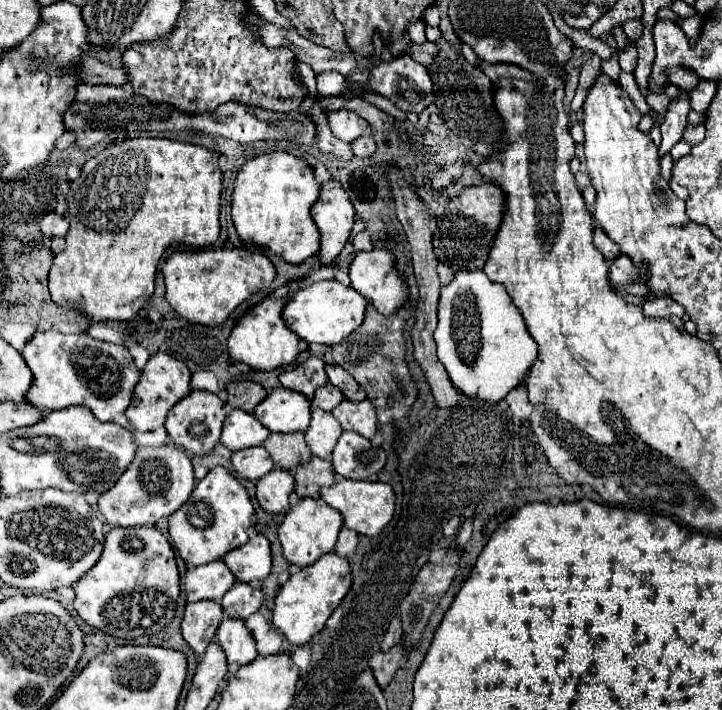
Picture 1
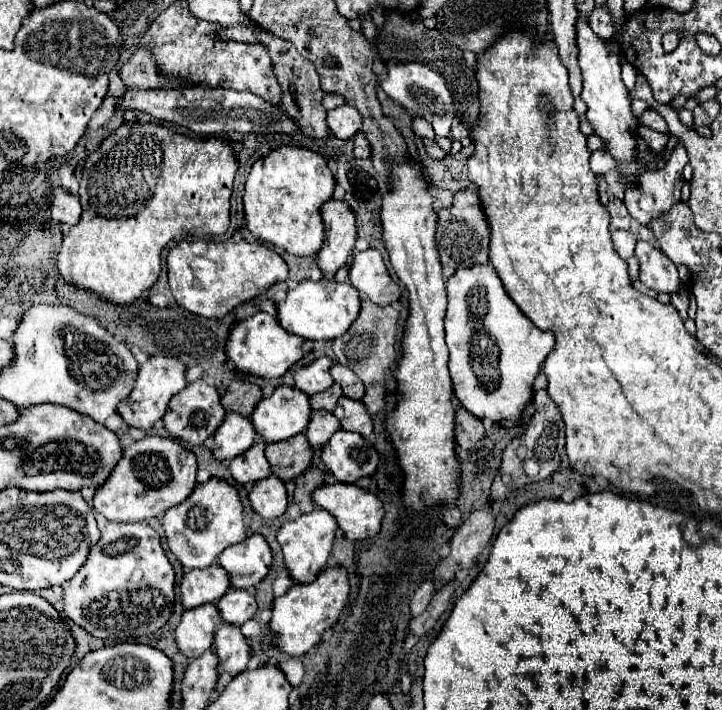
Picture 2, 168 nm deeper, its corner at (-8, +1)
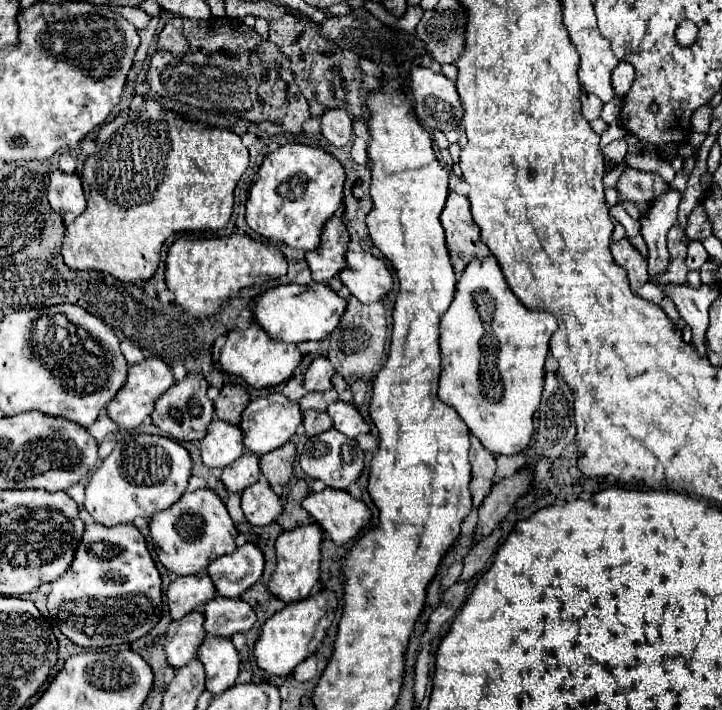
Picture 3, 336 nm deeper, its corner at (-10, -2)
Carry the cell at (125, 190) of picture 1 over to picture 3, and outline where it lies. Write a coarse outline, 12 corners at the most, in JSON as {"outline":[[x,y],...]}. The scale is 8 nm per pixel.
{"outline":[[149,98],[105,124],[67,268],[151,280],[169,236],[217,232],[235,132]]}

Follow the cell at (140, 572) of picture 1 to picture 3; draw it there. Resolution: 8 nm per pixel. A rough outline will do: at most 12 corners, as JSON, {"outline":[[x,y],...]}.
{"outline":[[87,524],[47,598],[79,646],[161,618],[161,574],[133,524]]}

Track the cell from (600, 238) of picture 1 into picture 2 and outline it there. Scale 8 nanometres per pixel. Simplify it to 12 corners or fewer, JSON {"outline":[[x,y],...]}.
{"outline":[[611,231],[615,251],[629,261],[631,279],[639,279],[635,235]]}

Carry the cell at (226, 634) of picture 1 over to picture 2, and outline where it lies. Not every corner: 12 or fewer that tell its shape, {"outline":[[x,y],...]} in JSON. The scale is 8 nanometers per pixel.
{"outline":[[219,623],[213,639],[217,671],[239,675],[249,661],[241,629]]}

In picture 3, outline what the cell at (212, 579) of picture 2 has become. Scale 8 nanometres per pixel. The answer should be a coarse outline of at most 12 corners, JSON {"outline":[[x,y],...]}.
{"outline":[[207,570],[167,588],[171,618],[201,610],[217,590]]}

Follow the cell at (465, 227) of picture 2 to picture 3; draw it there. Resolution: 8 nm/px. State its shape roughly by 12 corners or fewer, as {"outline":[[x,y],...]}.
{"outline":[[451,192],[441,212],[459,278],[491,252],[479,238],[469,198]]}

